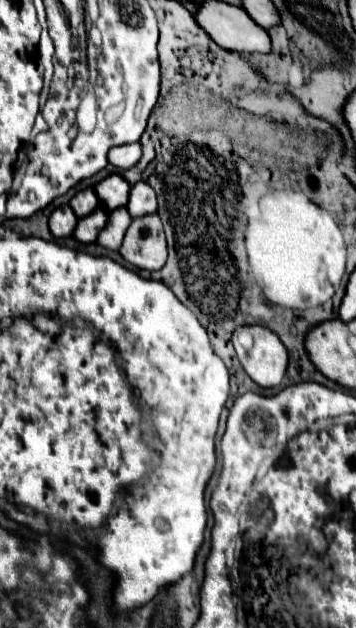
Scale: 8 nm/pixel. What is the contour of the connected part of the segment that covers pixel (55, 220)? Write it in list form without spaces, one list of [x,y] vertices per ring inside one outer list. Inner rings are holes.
[[[61,205],[51,213],[49,229],[55,237],[69,237],[77,225],[77,215],[69,205]]]

